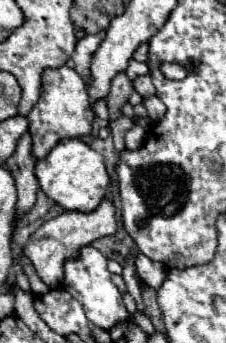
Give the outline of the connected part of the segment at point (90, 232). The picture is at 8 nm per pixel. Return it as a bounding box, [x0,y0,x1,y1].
[22,200,116,288]

